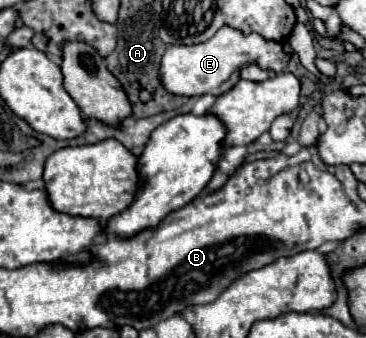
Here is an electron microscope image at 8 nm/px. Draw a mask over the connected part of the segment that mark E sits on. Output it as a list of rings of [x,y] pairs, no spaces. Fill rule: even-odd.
[[[223,26],[211,40],[193,46],[167,46],[161,64],[159,78],[163,88],[175,96],[221,96],[233,88],[239,80],[239,70],[247,64],[257,64],[261,68],[283,72],[287,68],[289,54],[283,52],[279,42],[263,40],[259,34],[243,34],[235,28]]]

